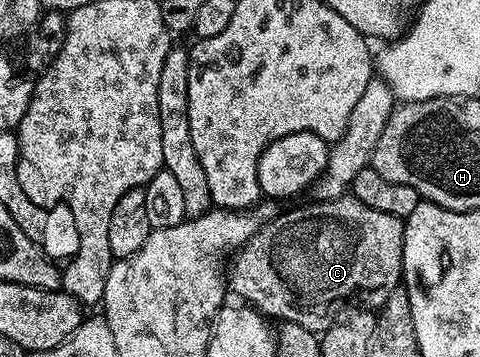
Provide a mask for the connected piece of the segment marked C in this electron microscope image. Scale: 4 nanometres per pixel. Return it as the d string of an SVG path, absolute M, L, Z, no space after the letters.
M351 193L337 199L312 201L309 207L296 207L277 219L269 218L254 237L246 240L233 254L236 256L226 275L226 287L240 298L237 300L269 320L302 325L302 329L323 333L349 305L371 305L378 309L392 290L401 286L403 244L404 220L362 205Z

